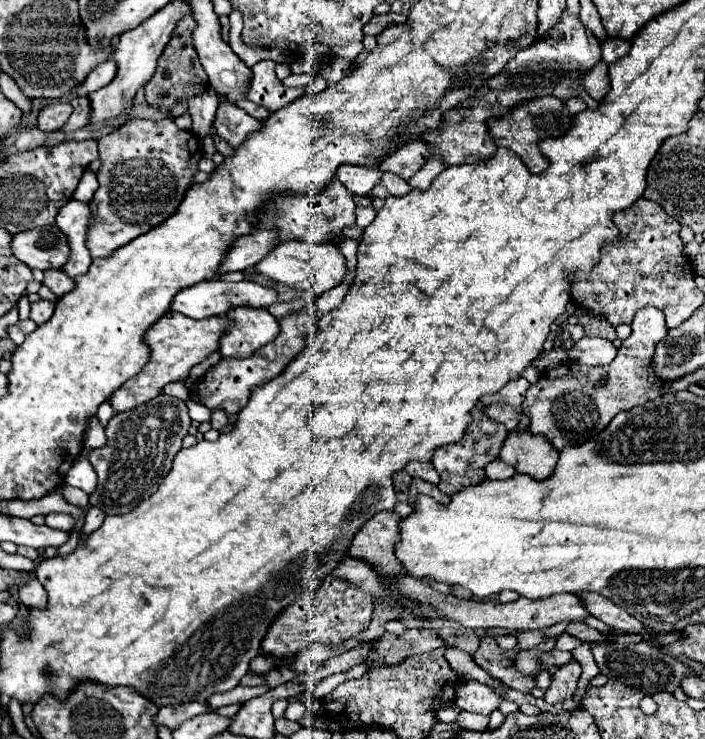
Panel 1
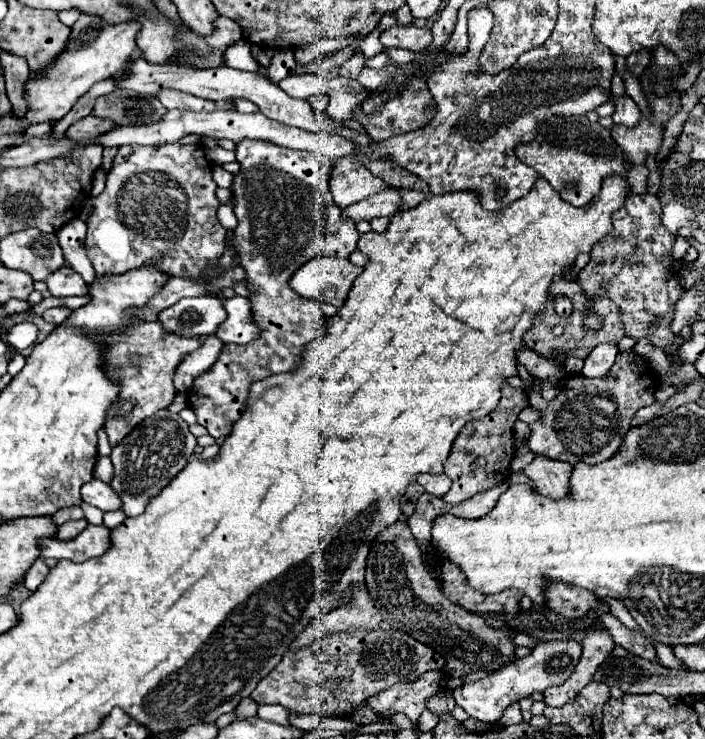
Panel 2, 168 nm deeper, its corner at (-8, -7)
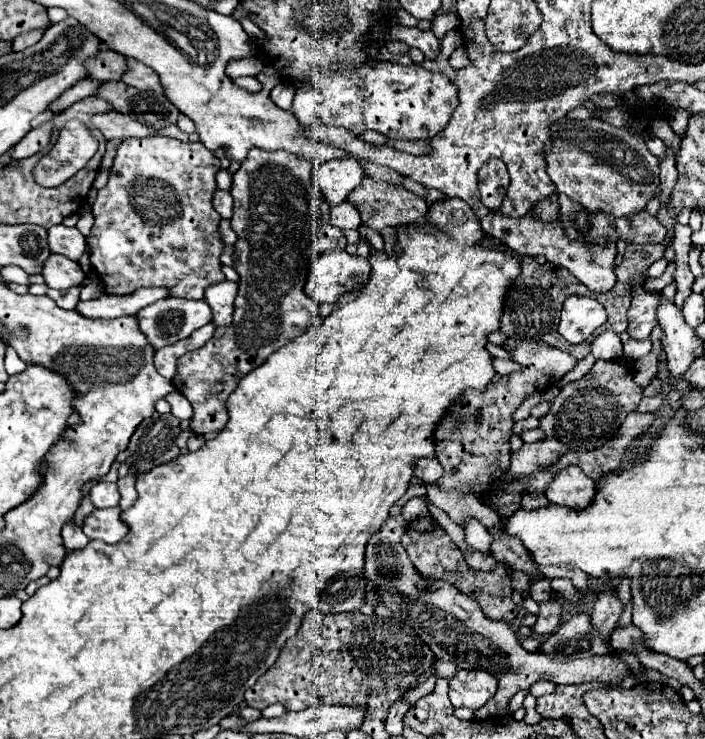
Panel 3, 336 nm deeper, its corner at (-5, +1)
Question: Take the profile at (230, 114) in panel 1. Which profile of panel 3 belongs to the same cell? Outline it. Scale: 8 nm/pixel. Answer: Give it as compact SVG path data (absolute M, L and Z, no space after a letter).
M253 148L245 162L241 162L239 172L233 176L231 196L235 200L235 214L231 228L239 236L235 246L235 264L233 268L241 276L239 290L235 298L233 322L229 328L217 328L215 336L199 348L197 352L187 352L177 364L177 376L171 380L173 386L189 400L193 406L191 430L197 436L207 432L219 432L227 424L227 396L237 388L239 380L249 374L253 368L261 366L275 350L289 344L293 338L309 330L321 320L317 302L311 296L305 296L305 280L309 278L309 260L321 252L335 248L345 248L347 240L343 232L329 224L329 204L315 186L315 164L301 160L289 152L265 152Z

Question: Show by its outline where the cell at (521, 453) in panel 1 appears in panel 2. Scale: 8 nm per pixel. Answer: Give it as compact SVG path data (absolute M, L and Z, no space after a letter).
M536 456L526 468L524 474L532 480L542 496L562 498L568 492L568 478L572 466L562 460L552 460L548 456Z

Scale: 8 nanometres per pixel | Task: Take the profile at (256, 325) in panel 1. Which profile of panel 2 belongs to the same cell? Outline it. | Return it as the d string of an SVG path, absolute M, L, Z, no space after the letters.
M234 296L224 302L228 318L216 330L216 336L224 344L248 344L260 338L260 326L252 320L252 306L248 298Z

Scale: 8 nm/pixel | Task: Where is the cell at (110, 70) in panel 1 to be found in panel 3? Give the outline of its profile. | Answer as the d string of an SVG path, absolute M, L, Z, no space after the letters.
M47 122L47 124L39 126L39 128L31 130L17 146L13 146L13 150L11 150L11 160L23 160L23 158L29 158L29 156L37 154L39 150L47 148L51 128L53 128L53 122Z

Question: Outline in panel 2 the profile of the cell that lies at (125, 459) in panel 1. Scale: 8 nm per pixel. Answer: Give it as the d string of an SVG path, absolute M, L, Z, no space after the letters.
M166 410L164 418L150 416L148 420L142 420L128 434L128 438L124 438L112 450L110 458L114 466L114 476L110 480L110 488L120 496L120 510L126 516L144 514L148 502L156 498L172 482L172 478L190 462L196 438L188 430L190 426L178 414L170 414L170 410Z

